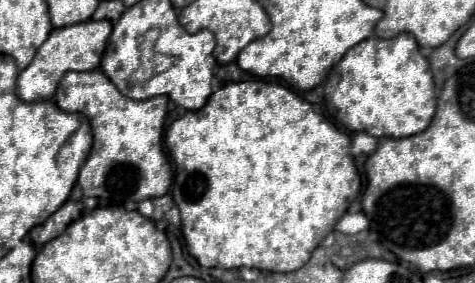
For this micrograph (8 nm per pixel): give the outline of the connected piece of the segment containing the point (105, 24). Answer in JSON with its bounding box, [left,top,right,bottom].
[17,20,113,102]

